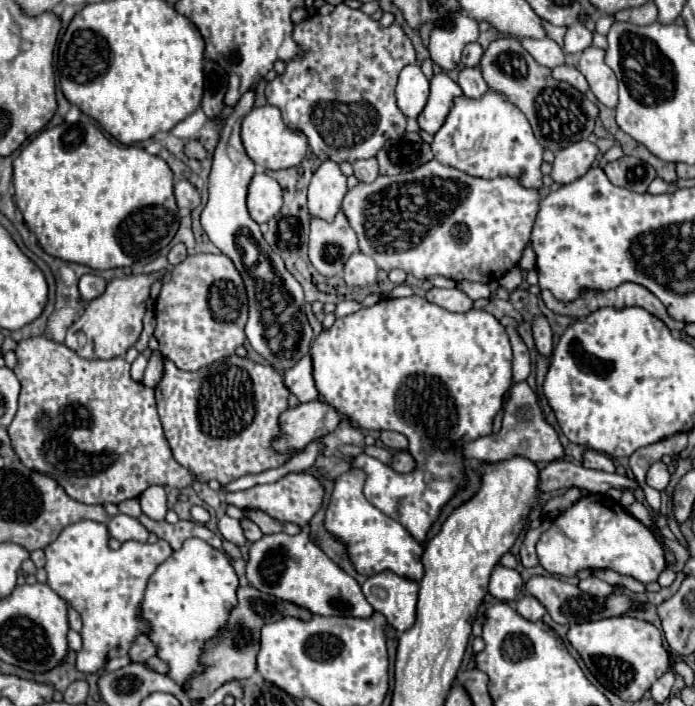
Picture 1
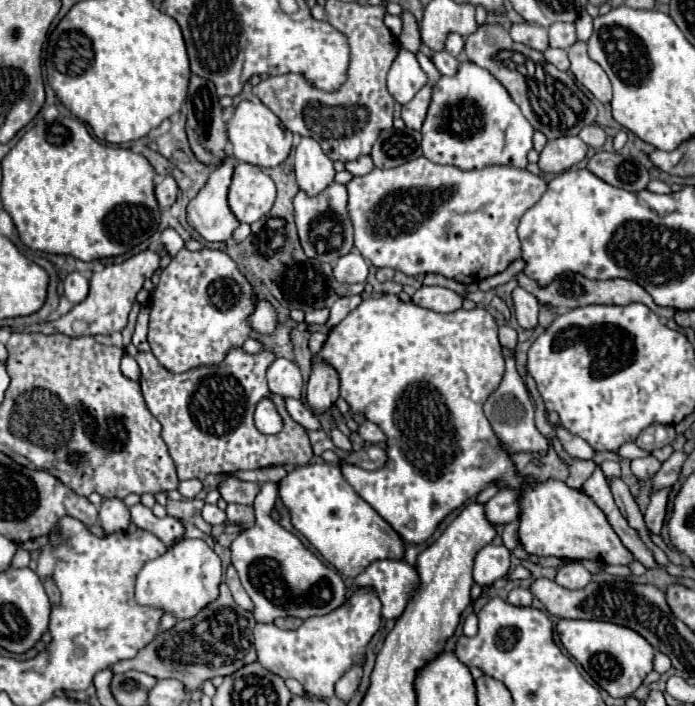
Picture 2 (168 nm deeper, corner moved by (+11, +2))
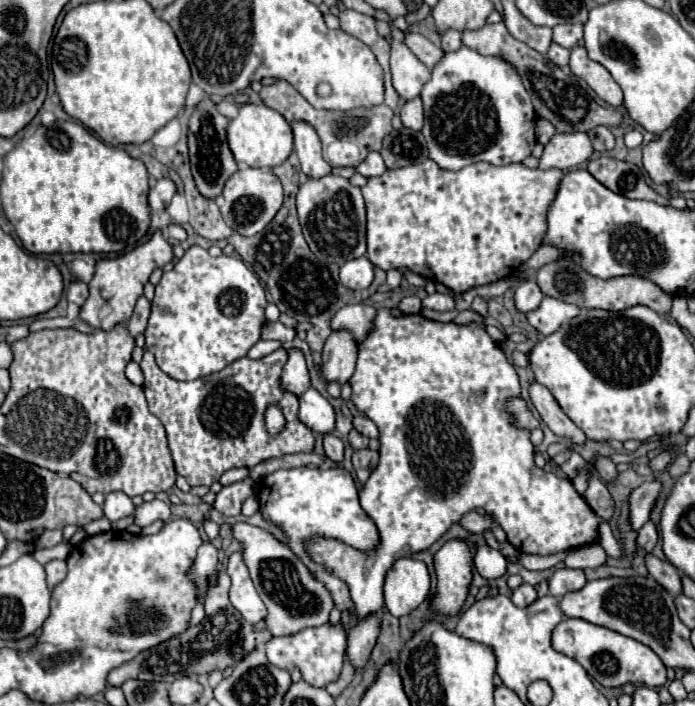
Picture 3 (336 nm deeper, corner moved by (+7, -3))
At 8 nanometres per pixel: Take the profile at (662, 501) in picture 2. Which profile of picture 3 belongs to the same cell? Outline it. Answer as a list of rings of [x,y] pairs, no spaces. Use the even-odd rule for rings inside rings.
[[[648,521],[640,531],[638,531],[638,539],[636,539],[636,545],[642,549],[642,551],[652,551],[658,543],[658,529],[652,521]]]

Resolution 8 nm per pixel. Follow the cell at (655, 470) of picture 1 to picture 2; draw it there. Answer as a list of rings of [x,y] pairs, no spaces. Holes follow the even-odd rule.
[[[652,454],[632,460],[632,472],[638,480],[650,480],[658,470],[660,470],[660,462]]]

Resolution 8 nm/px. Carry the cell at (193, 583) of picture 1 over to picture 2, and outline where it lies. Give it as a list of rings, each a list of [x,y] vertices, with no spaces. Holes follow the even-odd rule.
[[[184,538],[172,546],[164,556],[144,564],[136,578],[136,600],[140,604],[160,606],[178,620],[192,618],[200,608],[218,598],[218,584],[222,582],[222,564],[216,552],[204,540]]]

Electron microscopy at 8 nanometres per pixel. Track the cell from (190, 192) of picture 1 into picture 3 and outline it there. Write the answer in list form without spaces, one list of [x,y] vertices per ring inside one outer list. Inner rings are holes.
[[[158,179],[156,185],[150,189],[150,195],[148,195],[148,203],[150,203],[150,209],[152,211],[164,211],[170,203],[170,199],[174,197],[176,193],[176,185],[172,179]]]

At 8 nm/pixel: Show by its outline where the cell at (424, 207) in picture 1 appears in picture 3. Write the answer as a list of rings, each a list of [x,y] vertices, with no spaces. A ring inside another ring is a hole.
[[[432,159],[404,169],[388,169],[380,177],[370,177],[362,187],[368,217],[366,255],[384,271],[406,267],[456,293],[506,279],[540,247],[546,229],[546,207],[550,205],[562,175],[560,169],[528,169],[522,163],[506,167],[472,163],[460,171],[446,171]]]

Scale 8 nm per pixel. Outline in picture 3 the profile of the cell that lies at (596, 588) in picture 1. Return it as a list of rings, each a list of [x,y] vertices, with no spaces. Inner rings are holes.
[[[556,569],[552,579],[550,579],[550,593],[554,597],[562,597],[564,593],[570,593],[570,591],[580,591],[584,585],[586,585],[586,577],[584,577],[584,571],[582,569]]]

